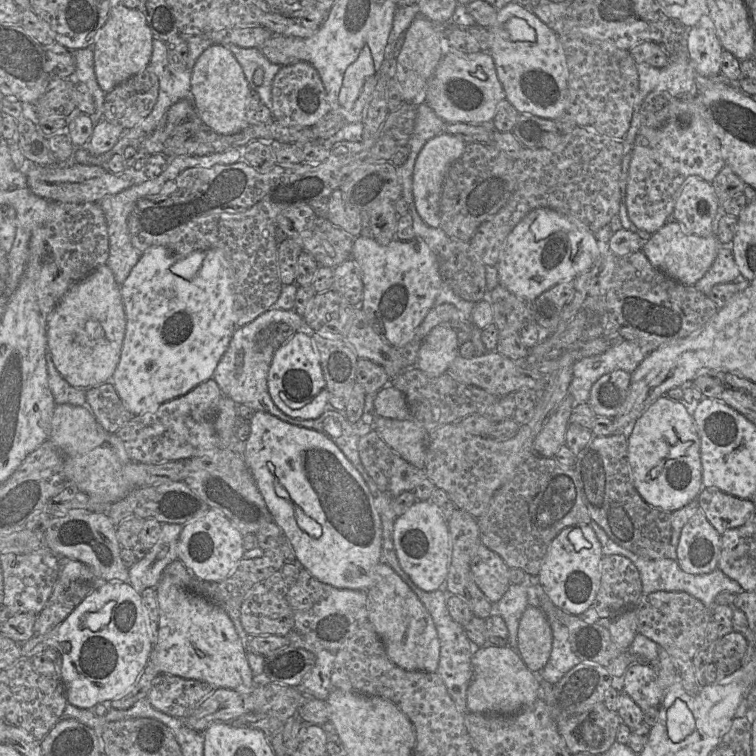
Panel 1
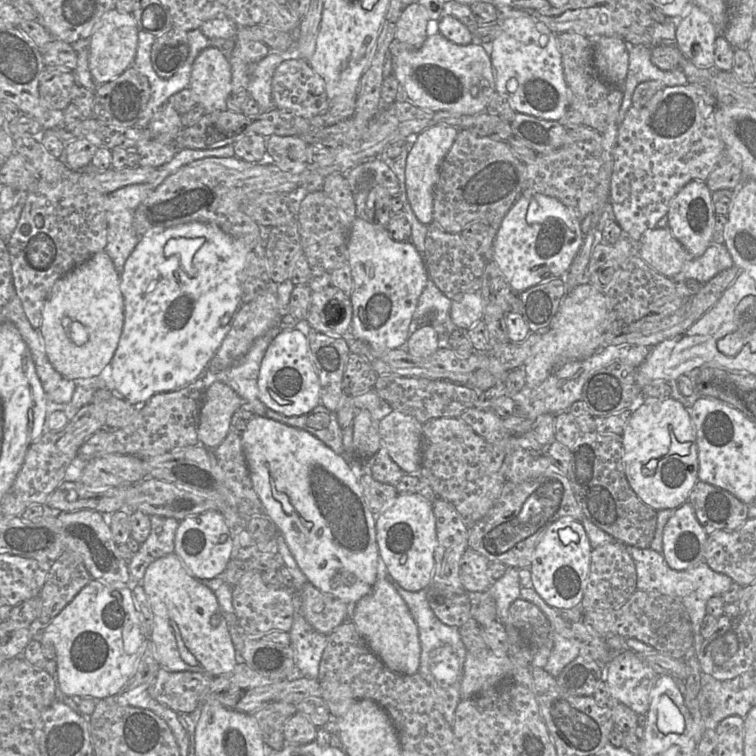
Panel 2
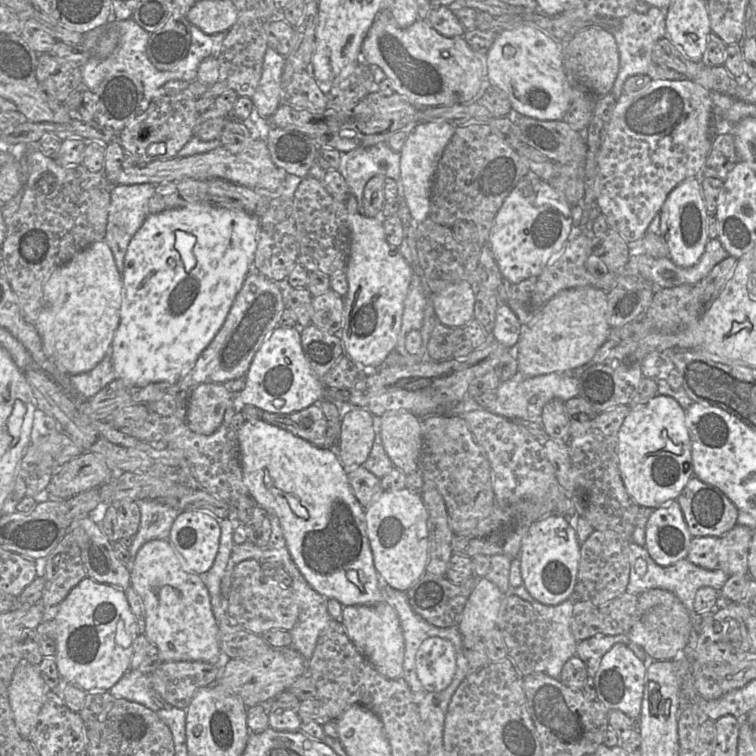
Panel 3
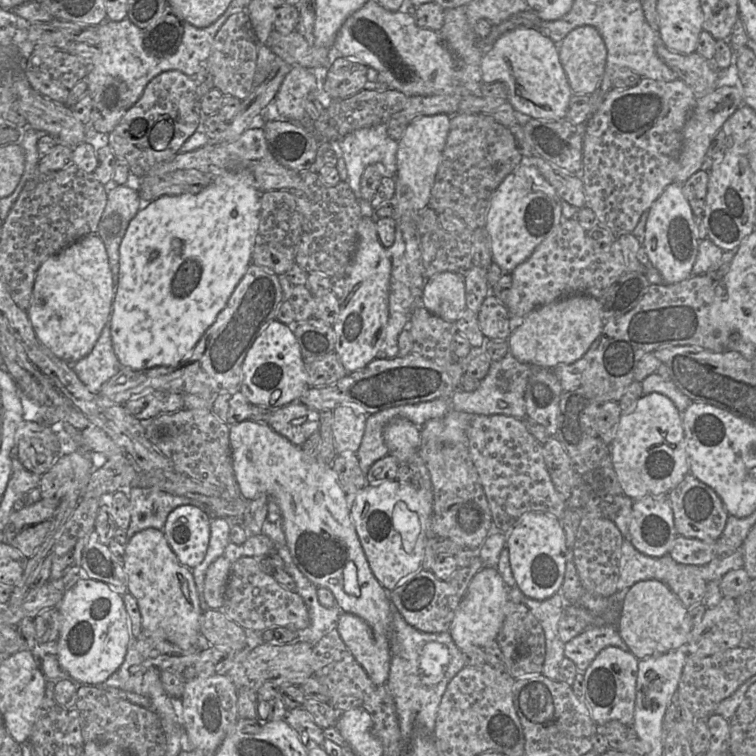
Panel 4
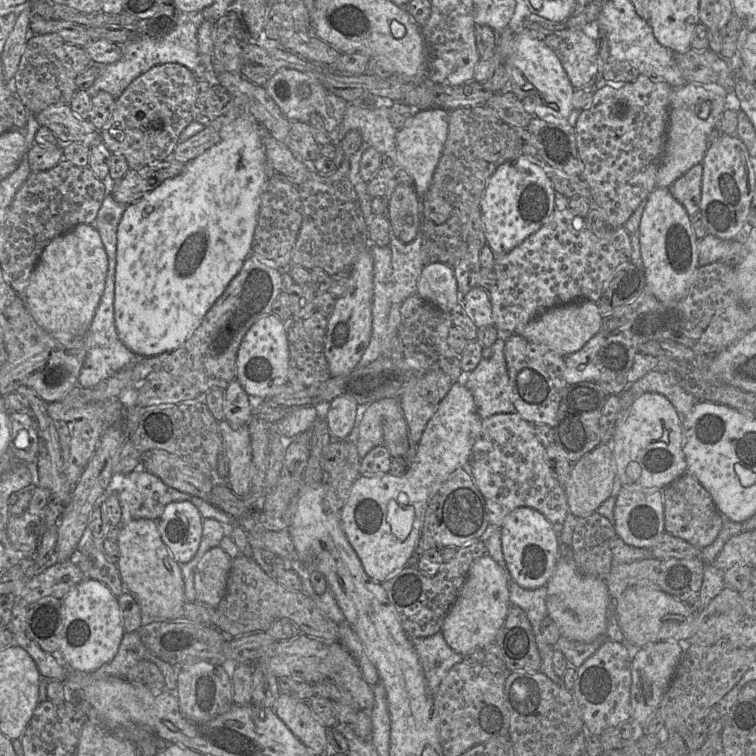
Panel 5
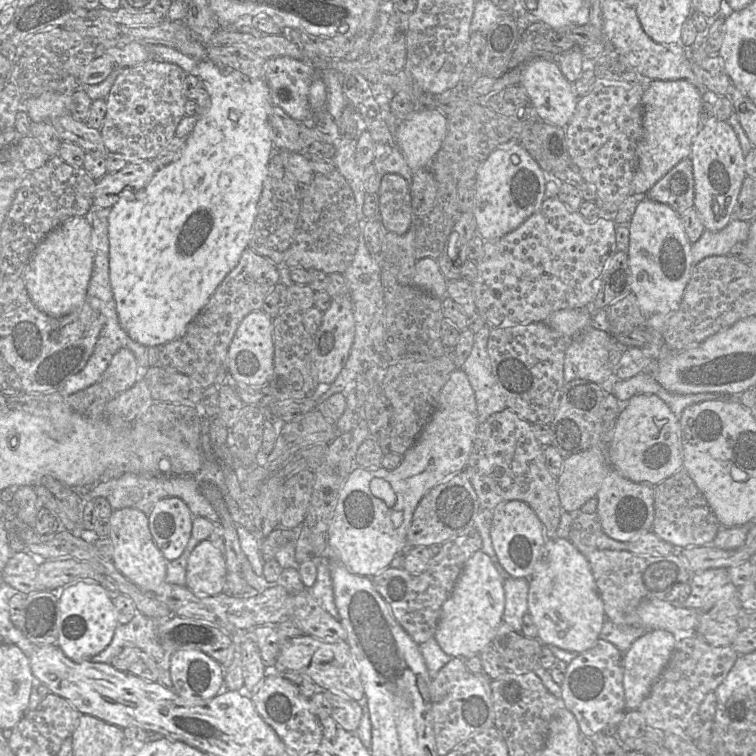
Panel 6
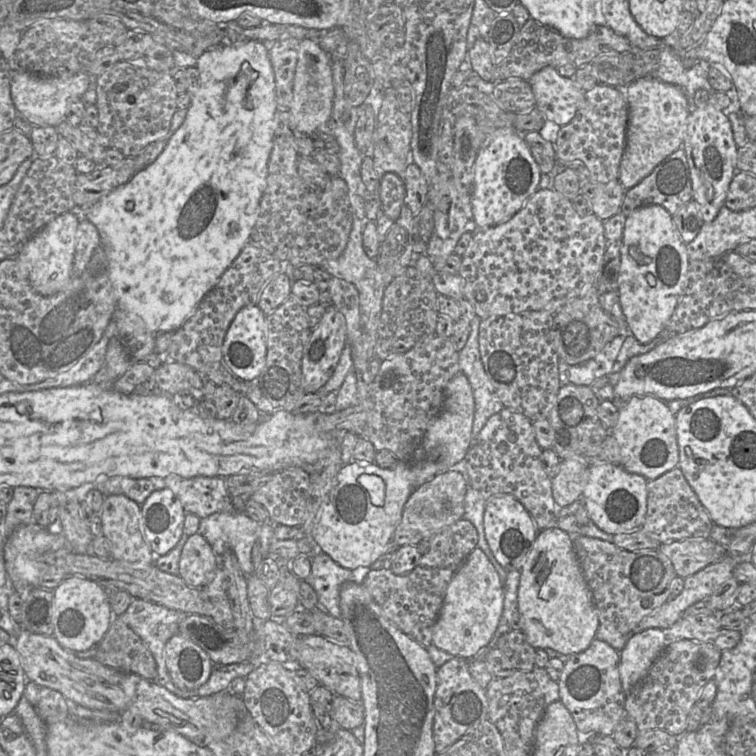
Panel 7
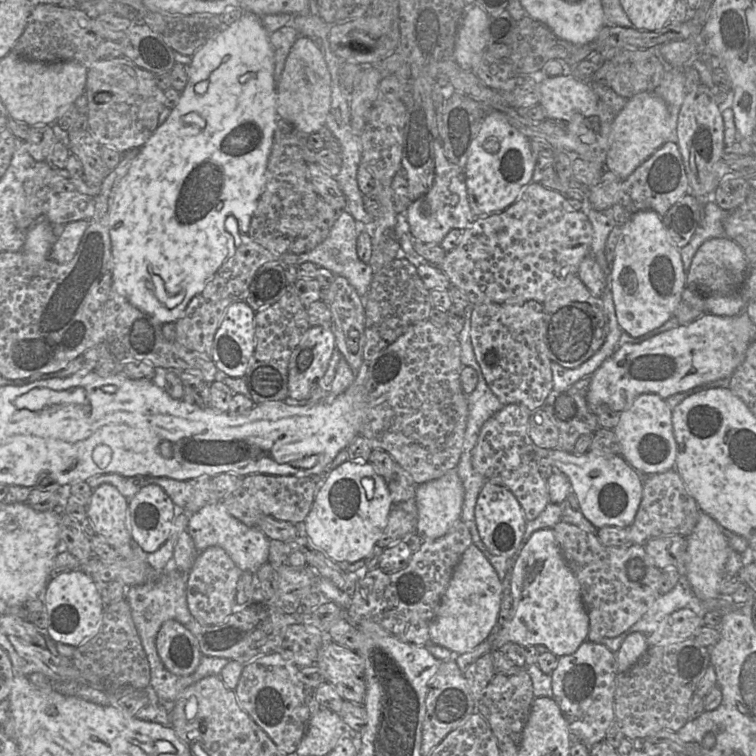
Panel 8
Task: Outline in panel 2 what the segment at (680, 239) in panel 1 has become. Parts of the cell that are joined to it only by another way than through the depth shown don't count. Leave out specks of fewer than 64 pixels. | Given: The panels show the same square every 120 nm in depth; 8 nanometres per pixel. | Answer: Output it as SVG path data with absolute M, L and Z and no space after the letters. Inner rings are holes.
M668 227L647 230L636 244L640 257L655 271L671 279L692 259Z

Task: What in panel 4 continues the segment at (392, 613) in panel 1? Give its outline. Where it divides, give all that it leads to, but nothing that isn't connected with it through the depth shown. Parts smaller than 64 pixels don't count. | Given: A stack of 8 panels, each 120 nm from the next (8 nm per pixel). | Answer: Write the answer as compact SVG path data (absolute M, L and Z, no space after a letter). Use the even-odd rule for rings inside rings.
M346 612L341 614L337 630L373 683L386 684L391 665L388 638L375 635L362 618Z

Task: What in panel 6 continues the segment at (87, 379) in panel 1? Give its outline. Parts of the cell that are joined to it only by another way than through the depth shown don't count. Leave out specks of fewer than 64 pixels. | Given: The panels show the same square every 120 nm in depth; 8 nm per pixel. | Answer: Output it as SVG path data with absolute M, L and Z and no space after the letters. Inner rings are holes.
M75 216L51 230L34 249L22 277L29 297L47 315L65 316L85 302L93 270L90 238L90 223L83 216Z

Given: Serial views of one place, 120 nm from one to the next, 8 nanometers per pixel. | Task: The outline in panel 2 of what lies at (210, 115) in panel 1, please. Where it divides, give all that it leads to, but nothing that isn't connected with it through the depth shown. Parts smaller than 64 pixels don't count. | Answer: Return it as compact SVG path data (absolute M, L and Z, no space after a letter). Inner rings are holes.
M217 47L203 50L192 65L189 87L197 105L206 113L226 110L232 91L229 57Z

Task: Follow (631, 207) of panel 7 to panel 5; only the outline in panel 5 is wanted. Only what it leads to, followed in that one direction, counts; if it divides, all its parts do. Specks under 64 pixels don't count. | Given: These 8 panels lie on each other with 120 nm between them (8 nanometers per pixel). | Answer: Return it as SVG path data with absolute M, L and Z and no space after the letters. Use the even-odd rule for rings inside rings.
M696 164L668 187L689 216L700 213L702 174L702 164Z

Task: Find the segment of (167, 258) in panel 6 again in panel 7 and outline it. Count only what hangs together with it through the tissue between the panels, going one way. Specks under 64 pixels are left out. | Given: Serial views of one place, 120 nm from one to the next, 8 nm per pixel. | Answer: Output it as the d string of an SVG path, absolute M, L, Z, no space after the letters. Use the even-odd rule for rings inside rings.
M257 40L227 41L226 44L208 49L199 55L196 58L195 67L199 72L199 88L186 111L185 120L174 133L168 136L166 146L157 159L147 167L138 170L123 186L90 206L79 207L83 209L84 217L95 225L100 234L101 244L109 262L109 277L117 309L135 313L154 334L177 330L192 315L199 302L218 282L243 247L250 242L250 235L260 211L260 201L267 186L268 161L275 138L278 105L268 44Z

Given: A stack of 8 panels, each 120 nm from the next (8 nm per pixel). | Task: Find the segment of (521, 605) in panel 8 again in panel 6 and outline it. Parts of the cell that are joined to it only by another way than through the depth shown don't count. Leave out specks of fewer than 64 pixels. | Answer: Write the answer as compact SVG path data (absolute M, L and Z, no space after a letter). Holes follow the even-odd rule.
M568 538L547 539L530 578L528 608L544 645L583 653L600 638L606 620L604 603L586 556Z

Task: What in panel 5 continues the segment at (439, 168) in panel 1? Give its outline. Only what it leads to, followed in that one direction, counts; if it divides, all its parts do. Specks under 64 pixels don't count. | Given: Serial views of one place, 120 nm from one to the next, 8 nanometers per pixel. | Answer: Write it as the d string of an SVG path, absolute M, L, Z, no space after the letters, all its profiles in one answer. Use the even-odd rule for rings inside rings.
M440 107L415 110L396 136L397 152L403 166L413 179L413 185L420 197L429 190L433 174L440 160L449 130L449 111Z

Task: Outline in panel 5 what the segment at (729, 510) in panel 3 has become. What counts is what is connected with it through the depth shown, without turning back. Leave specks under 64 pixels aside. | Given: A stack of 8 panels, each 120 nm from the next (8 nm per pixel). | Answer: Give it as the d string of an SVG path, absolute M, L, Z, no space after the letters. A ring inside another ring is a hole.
M686 472L662 490L665 532L681 538L699 549L710 545L723 524L723 516L709 492L690 473Z

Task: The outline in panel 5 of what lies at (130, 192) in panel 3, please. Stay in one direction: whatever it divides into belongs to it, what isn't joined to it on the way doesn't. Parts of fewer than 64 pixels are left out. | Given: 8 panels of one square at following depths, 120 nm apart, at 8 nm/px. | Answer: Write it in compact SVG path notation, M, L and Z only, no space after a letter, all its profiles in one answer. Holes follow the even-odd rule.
M107 185L107 194L99 208L93 227L98 231L104 250L107 254L108 263L110 263L110 275L113 276L115 284L116 268L116 248L117 248L117 229L121 221L126 205L117 202L109 193L110 185Z

